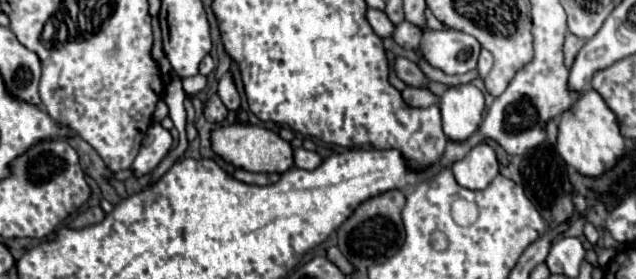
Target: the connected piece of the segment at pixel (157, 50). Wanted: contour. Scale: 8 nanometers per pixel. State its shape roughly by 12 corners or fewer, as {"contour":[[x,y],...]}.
{"contour":[[152,18],[152,57],[164,57],[159,18]]}

